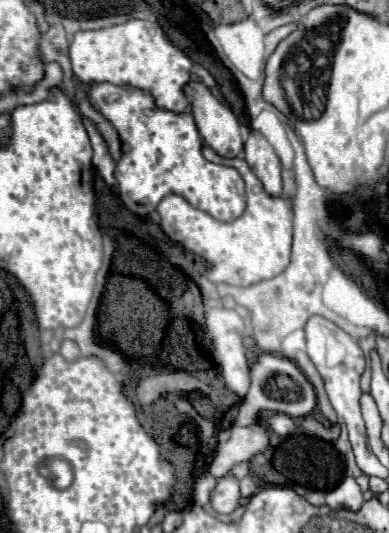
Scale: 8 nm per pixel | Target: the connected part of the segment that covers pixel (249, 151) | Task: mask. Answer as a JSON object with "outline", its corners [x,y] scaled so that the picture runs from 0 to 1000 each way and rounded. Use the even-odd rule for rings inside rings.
{"outline":[[[648,238],[638,242],[638,261],[627,268],[627,298],[638,302],[643,317],[668,332],[668,340],[679,343],[679,355],[694,366],[725,362],[720,298],[710,291],[704,276],[684,265],[684,257]]]}

